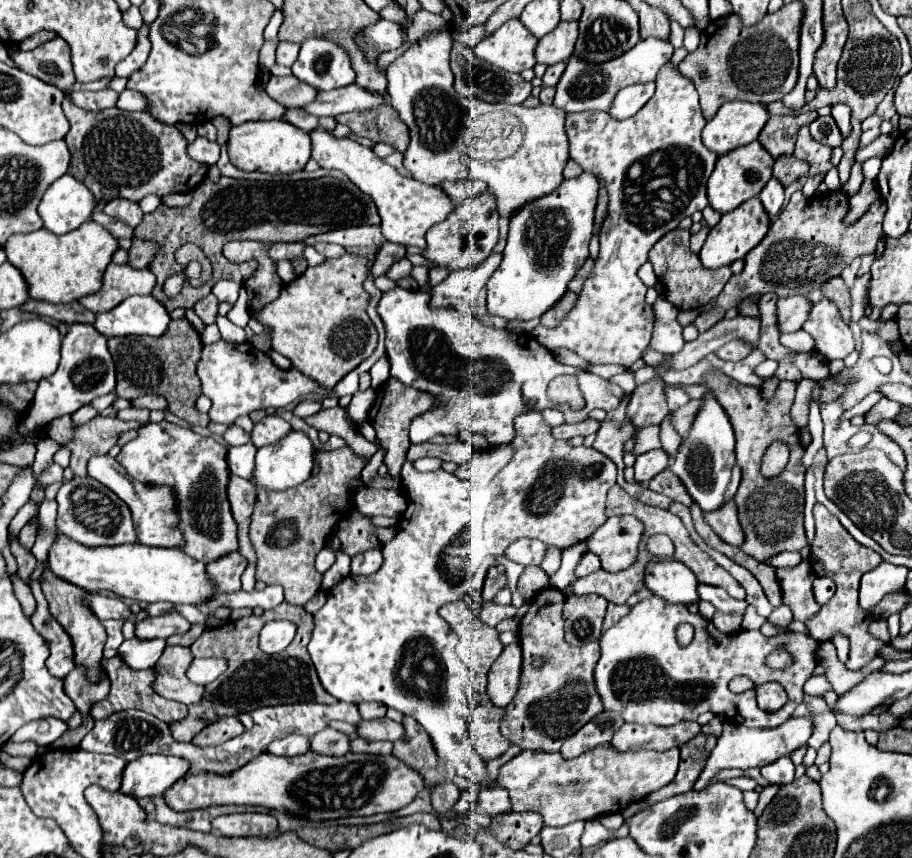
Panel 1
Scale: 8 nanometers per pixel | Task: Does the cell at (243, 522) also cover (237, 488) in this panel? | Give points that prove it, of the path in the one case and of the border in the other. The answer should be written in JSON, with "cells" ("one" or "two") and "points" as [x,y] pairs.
{"cells":"one","points":[[237,505]]}

